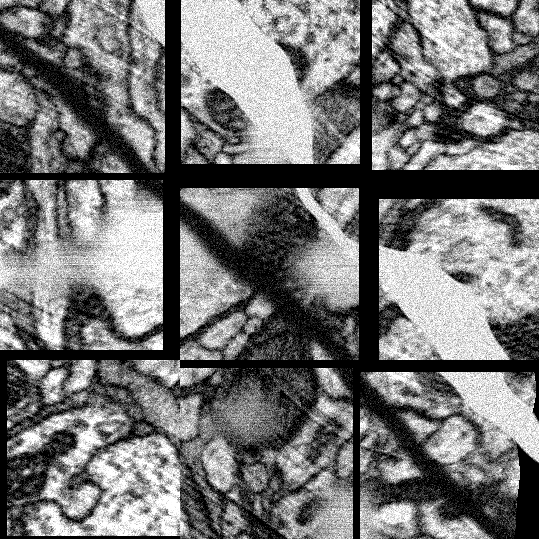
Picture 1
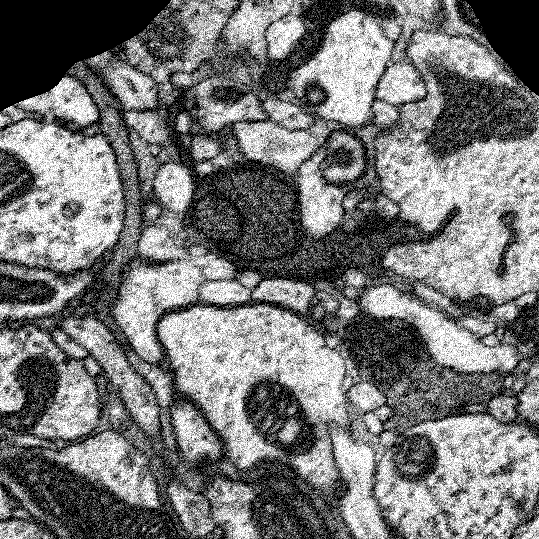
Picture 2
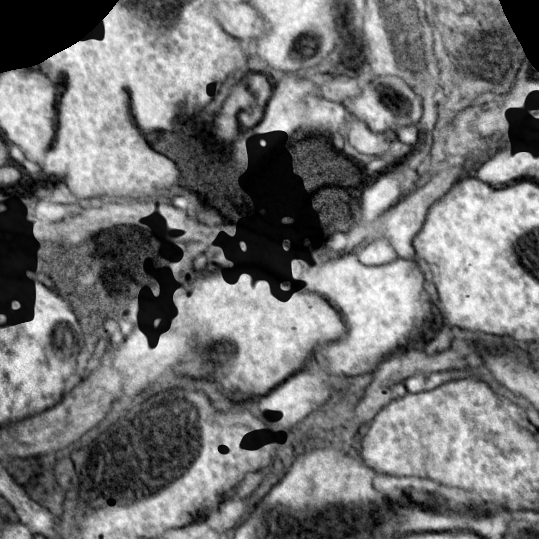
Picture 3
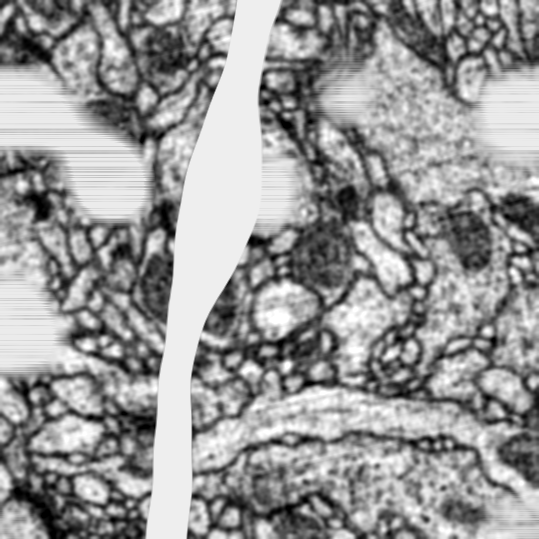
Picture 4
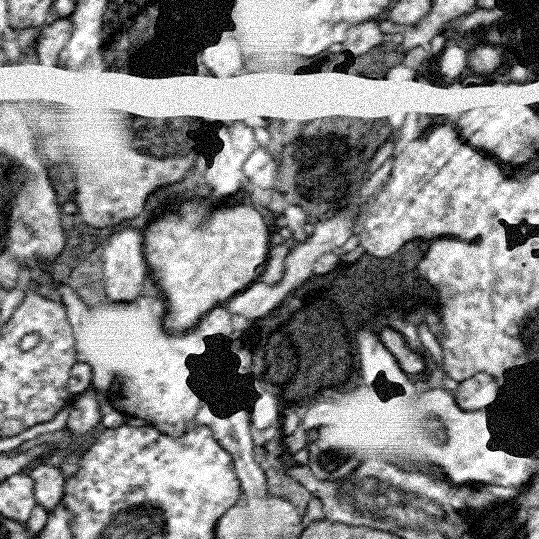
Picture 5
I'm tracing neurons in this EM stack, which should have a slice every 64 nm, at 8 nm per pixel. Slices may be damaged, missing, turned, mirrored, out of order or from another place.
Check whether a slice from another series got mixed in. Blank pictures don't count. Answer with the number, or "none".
4

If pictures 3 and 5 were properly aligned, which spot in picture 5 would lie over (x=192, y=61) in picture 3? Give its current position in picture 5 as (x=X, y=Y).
(x=470, y=326)

